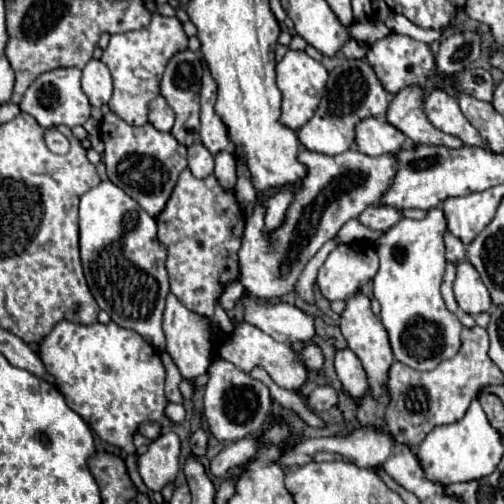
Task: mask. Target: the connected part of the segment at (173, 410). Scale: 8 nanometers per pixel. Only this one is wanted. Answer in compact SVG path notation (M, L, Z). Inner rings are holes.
M169 403L165 413L174 423L181 423L186 417L186 410L182 404Z

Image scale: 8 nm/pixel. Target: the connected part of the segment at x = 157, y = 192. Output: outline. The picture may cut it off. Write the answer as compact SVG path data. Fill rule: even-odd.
M116 113L104 115L102 141L106 145L104 163L108 177L114 185L122 187L126 195L142 203L142 209L152 217L158 217L186 165L186 147L180 145L172 133L158 131L152 123L132 127Z

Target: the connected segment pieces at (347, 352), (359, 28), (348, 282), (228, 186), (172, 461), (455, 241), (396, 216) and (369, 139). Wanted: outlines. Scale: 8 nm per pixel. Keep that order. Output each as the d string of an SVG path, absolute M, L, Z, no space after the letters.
M348 347L338 349L336 359L334 359L334 367L336 367L336 375L342 383L342 387L352 397L362 397L368 391L366 371L352 349L348 349Z
M368 20L366 22L354 22L348 28L350 37L360 42L373 44L375 41L388 36L391 31L387 26L378 20Z
M374 243L338 245L318 271L318 287L328 301L348 299L378 273Z
M220 151L216 155L214 177L218 179L218 183L224 191L234 191L234 183L238 177L236 177L236 161L230 151Z
M168 431L148 445L148 451L138 457L138 471L150 491L160 491L176 479L180 467L180 439Z
M444 233L444 245L446 245L446 259L448 261L454 261L454 263L460 263L466 259L466 251L464 251L464 245L458 237L454 237L452 233Z
M384 203L378 205L370 205L366 207L360 215L358 221L370 229L378 229L378 231L388 231L390 227L394 227L398 221L402 219L400 211L394 207L388 207Z
M362 119L356 127L356 145L358 151L366 155L384 155L384 153L396 153L404 147L406 135L386 123L384 119Z

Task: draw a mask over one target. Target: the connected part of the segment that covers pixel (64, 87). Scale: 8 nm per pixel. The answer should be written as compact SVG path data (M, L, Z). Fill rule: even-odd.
M64 67L64 69L54 69L48 73L42 73L28 87L28 91L24 93L24 97L20 101L20 109L24 113L30 113L42 125L44 141L46 141L48 149L58 155L64 155L70 149L70 143L62 133L54 131L54 127L56 125L68 125L68 127L84 125L90 117L90 101L80 87L80 75L82 75L82 71L76 67Z

